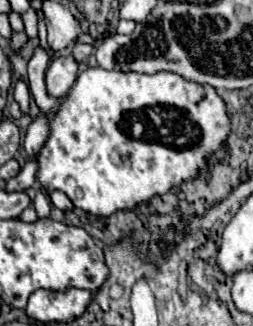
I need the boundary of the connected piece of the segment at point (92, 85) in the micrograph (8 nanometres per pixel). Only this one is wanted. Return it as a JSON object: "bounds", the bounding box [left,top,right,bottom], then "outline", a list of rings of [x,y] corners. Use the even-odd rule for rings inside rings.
{"bounds":[38,67,230,217],"outline":[[[90,67],[78,75],[62,99],[56,117],[50,121],[48,141],[38,155],[38,181],[44,189],[64,191],[74,207],[106,217],[118,209],[132,209],[182,181],[194,179],[206,167],[208,155],[224,145],[228,133],[230,119],[226,103],[210,85],[198,85],[168,71],[142,75]]]}

